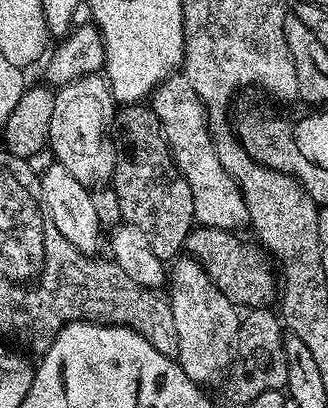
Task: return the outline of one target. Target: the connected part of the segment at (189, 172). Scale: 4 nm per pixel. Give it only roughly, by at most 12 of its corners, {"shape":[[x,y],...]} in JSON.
{"shape":[[186,76],[149,105],[193,192],[196,223],[237,230],[244,191]]}

